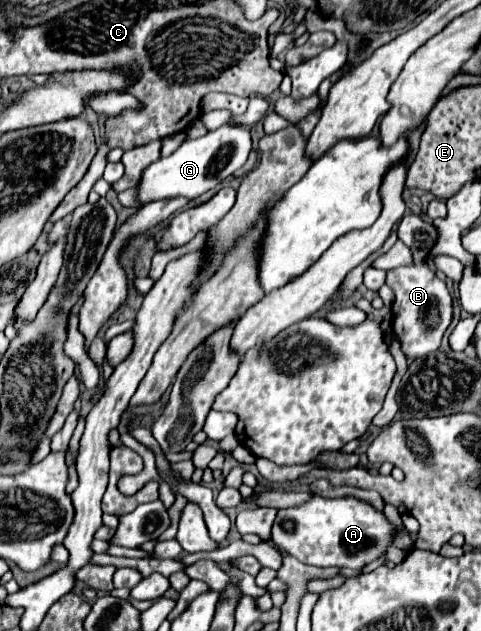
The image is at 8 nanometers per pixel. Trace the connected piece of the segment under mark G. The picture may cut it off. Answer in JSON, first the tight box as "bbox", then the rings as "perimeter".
{"bbox":[135,126,251,204],"perimeter":[[[223,126],[213,132],[207,132],[201,138],[185,140],[171,156],[159,158],[149,168],[143,170],[141,180],[137,184],[135,202],[147,204],[153,200],[169,200],[183,196],[187,200],[195,200],[207,190],[221,184],[227,176],[239,170],[251,152],[251,134],[239,126]]]}

